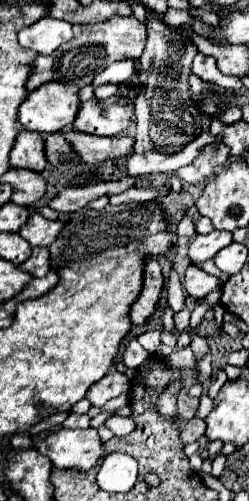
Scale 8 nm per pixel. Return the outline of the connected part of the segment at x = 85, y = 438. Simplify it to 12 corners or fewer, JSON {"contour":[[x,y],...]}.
{"contour":[[95,428],[51,432],[37,448],[57,468],[91,470]]}

